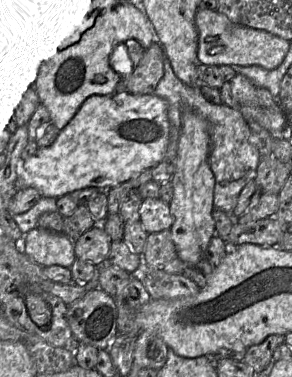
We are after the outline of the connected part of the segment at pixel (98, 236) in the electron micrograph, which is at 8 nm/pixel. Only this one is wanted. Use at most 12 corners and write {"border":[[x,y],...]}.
{"border":[[101,224],[74,242],[79,260],[100,267],[111,242]]}

